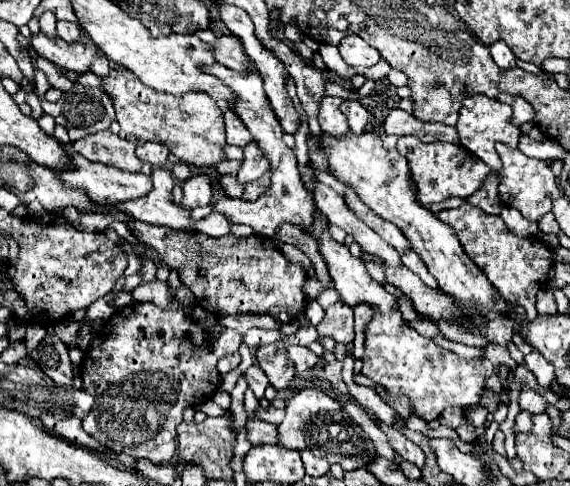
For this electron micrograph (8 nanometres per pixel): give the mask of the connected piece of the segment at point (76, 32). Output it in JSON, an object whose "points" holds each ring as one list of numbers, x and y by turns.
{"points":[[57,21,57,35,65,41,79,41,85,37,85,33,79,29,79,25,71,23,71,21]]}

